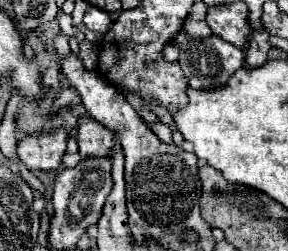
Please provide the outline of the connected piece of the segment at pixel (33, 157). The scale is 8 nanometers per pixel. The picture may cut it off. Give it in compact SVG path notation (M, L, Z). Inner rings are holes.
M66 132L30 134L18 144L18 158L24 166L36 170L58 170L66 152Z

